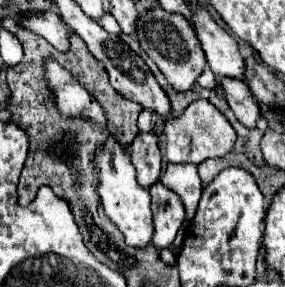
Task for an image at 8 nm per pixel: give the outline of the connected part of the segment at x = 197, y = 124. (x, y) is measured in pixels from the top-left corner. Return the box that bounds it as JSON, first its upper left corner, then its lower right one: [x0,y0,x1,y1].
[167,100,235,164]

